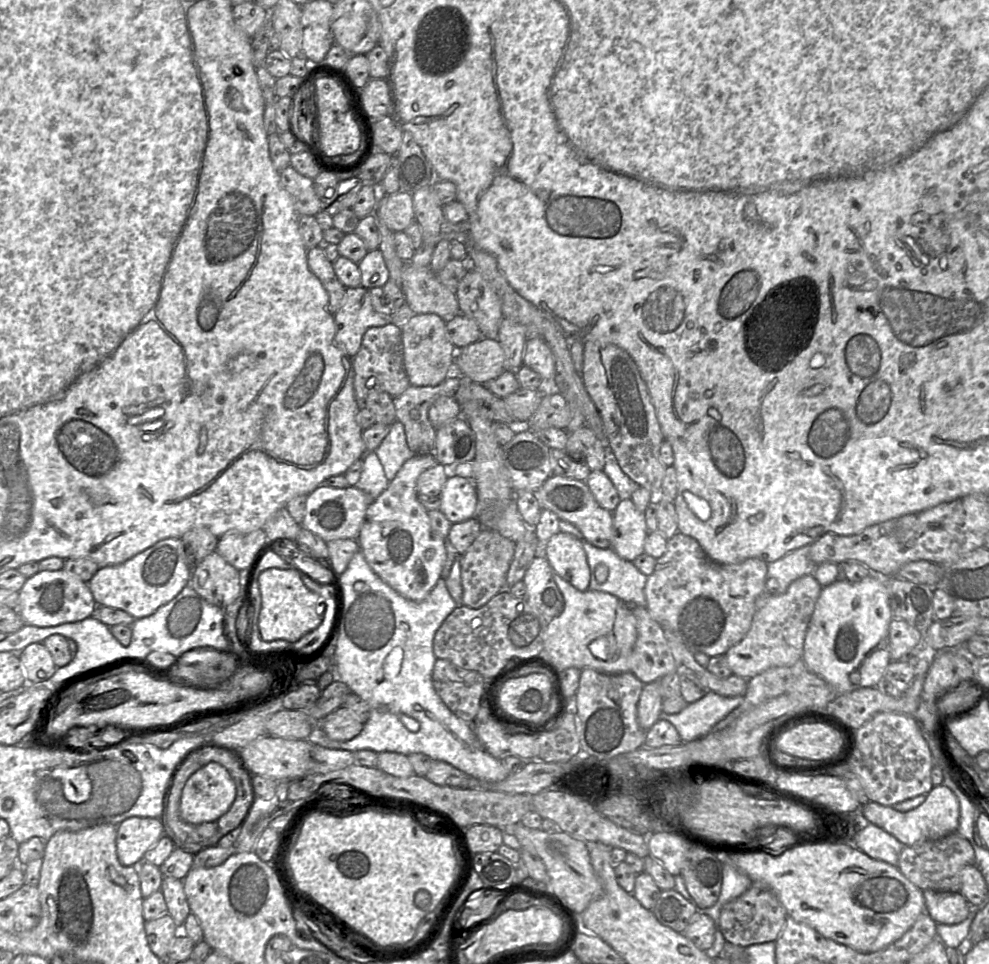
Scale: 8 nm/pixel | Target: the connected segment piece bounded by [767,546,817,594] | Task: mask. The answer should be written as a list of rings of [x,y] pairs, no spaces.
[[[804,546],[789,552],[777,561],[768,563],[767,580],[772,577],[777,579],[778,594],[785,593],[796,579],[813,573],[817,565],[809,559],[809,551],[810,546]]]

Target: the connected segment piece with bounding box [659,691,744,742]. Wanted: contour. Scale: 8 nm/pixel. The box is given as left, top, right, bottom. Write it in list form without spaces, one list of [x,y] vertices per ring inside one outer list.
[[[709,691],[677,714],[661,712],[659,719],[670,722],[683,742],[701,738],[744,701],[744,696],[726,697]]]

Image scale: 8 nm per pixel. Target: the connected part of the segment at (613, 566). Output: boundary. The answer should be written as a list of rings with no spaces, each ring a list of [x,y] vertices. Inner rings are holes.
[[[560,520],[559,529],[560,532],[576,536],[584,548],[590,568],[589,590],[609,593],[627,605],[647,607],[644,589],[648,576],[633,562],[622,559],[612,548],[595,547],[575,525],[566,520]],[[600,564],[609,569],[607,580],[603,583],[597,582],[595,574],[596,567]]]

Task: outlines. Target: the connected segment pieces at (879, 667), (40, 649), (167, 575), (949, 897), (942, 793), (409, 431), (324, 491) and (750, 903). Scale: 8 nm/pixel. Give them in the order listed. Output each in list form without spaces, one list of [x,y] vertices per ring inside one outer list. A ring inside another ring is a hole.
[[[871,574],[860,582],[850,582],[841,577],[822,588],[816,602],[804,641],[803,661],[809,671],[822,677],[843,695],[863,687],[876,687],[892,661],[890,655],[889,627],[893,620],[885,580]]]
[[[32,643],[19,653],[26,678],[30,683],[42,683],[57,670],[51,653],[43,643]]]
[[[167,538],[119,565],[100,568],[88,582],[98,606],[121,609],[135,619],[154,614],[173,600],[191,581],[181,538]]]
[[[923,891],[925,913],[937,924],[954,925],[970,914],[970,905],[960,892]]]
[[[945,785],[934,786],[926,800],[918,807],[900,812],[892,806],[874,801],[861,805],[863,822],[870,822],[897,838],[902,844],[912,846],[926,840],[937,840],[957,832],[960,818],[960,805],[956,795]]]
[[[452,372],[436,386],[410,385],[402,394],[394,397],[396,419],[403,423],[409,448],[415,453],[434,453],[436,429],[429,420],[429,407],[440,396],[454,396],[460,386],[461,375]]]
[[[320,485],[307,496],[306,511],[301,528],[317,534],[325,542],[336,539],[357,539],[366,511],[374,500],[355,486],[340,489]]]
[[[752,884],[743,894],[725,904],[720,913],[720,931],[725,940],[739,947],[776,941],[787,919],[787,912],[768,888]]]

